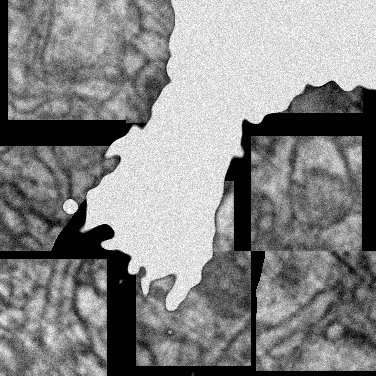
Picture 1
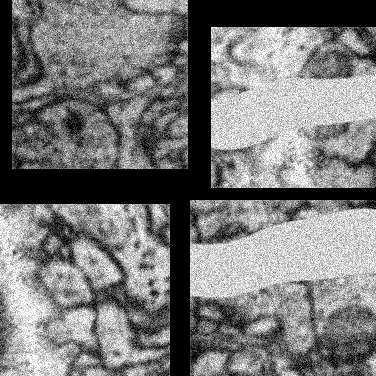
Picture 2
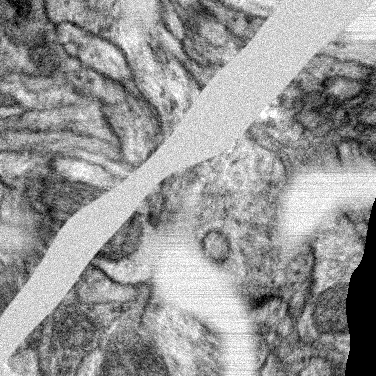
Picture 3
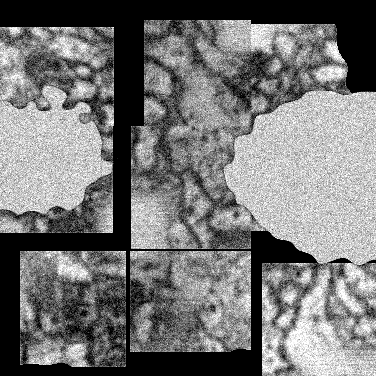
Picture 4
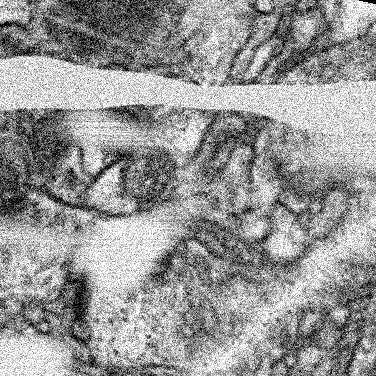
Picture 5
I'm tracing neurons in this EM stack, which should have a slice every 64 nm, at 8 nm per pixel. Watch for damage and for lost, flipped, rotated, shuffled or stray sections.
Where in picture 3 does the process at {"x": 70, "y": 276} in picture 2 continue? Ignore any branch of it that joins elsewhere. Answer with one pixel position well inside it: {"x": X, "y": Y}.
{"x": 96, "y": 86}

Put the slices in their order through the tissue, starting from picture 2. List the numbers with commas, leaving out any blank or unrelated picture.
2, 3, 4, 5, 1

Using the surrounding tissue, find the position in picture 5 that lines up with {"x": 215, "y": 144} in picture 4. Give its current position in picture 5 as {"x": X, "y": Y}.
{"x": 181, "y": 290}

